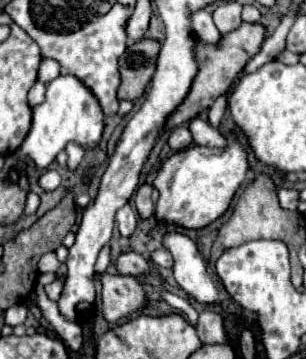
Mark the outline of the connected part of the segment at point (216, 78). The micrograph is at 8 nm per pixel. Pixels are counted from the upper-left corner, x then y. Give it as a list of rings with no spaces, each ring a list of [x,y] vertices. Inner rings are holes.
[[[242,23],[232,33],[224,33],[220,39],[220,45],[204,45],[204,41],[196,39],[194,57],[198,63],[198,73],[196,73],[192,87],[190,87],[188,95],[184,97],[184,101],[174,109],[174,113],[164,123],[164,131],[170,131],[176,125],[182,125],[182,123],[194,119],[198,113],[206,111],[214,99],[218,99],[222,93],[226,93],[230,89],[234,77],[238,77],[238,73],[244,69],[248,59],[252,59],[260,51],[262,43],[264,43],[264,27],[254,25],[254,23]]]

